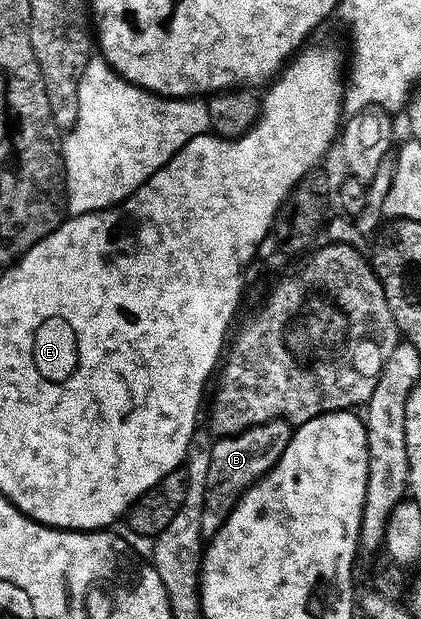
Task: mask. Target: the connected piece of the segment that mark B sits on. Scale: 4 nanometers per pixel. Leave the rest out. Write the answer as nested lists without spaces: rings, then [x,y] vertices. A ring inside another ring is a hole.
[[[280,418],[238,432],[236,436],[220,436],[212,443],[205,502],[201,510],[201,530],[204,537],[210,538],[219,531],[244,492],[277,463],[281,454],[285,454],[285,446],[289,446],[292,431],[292,425]]]

